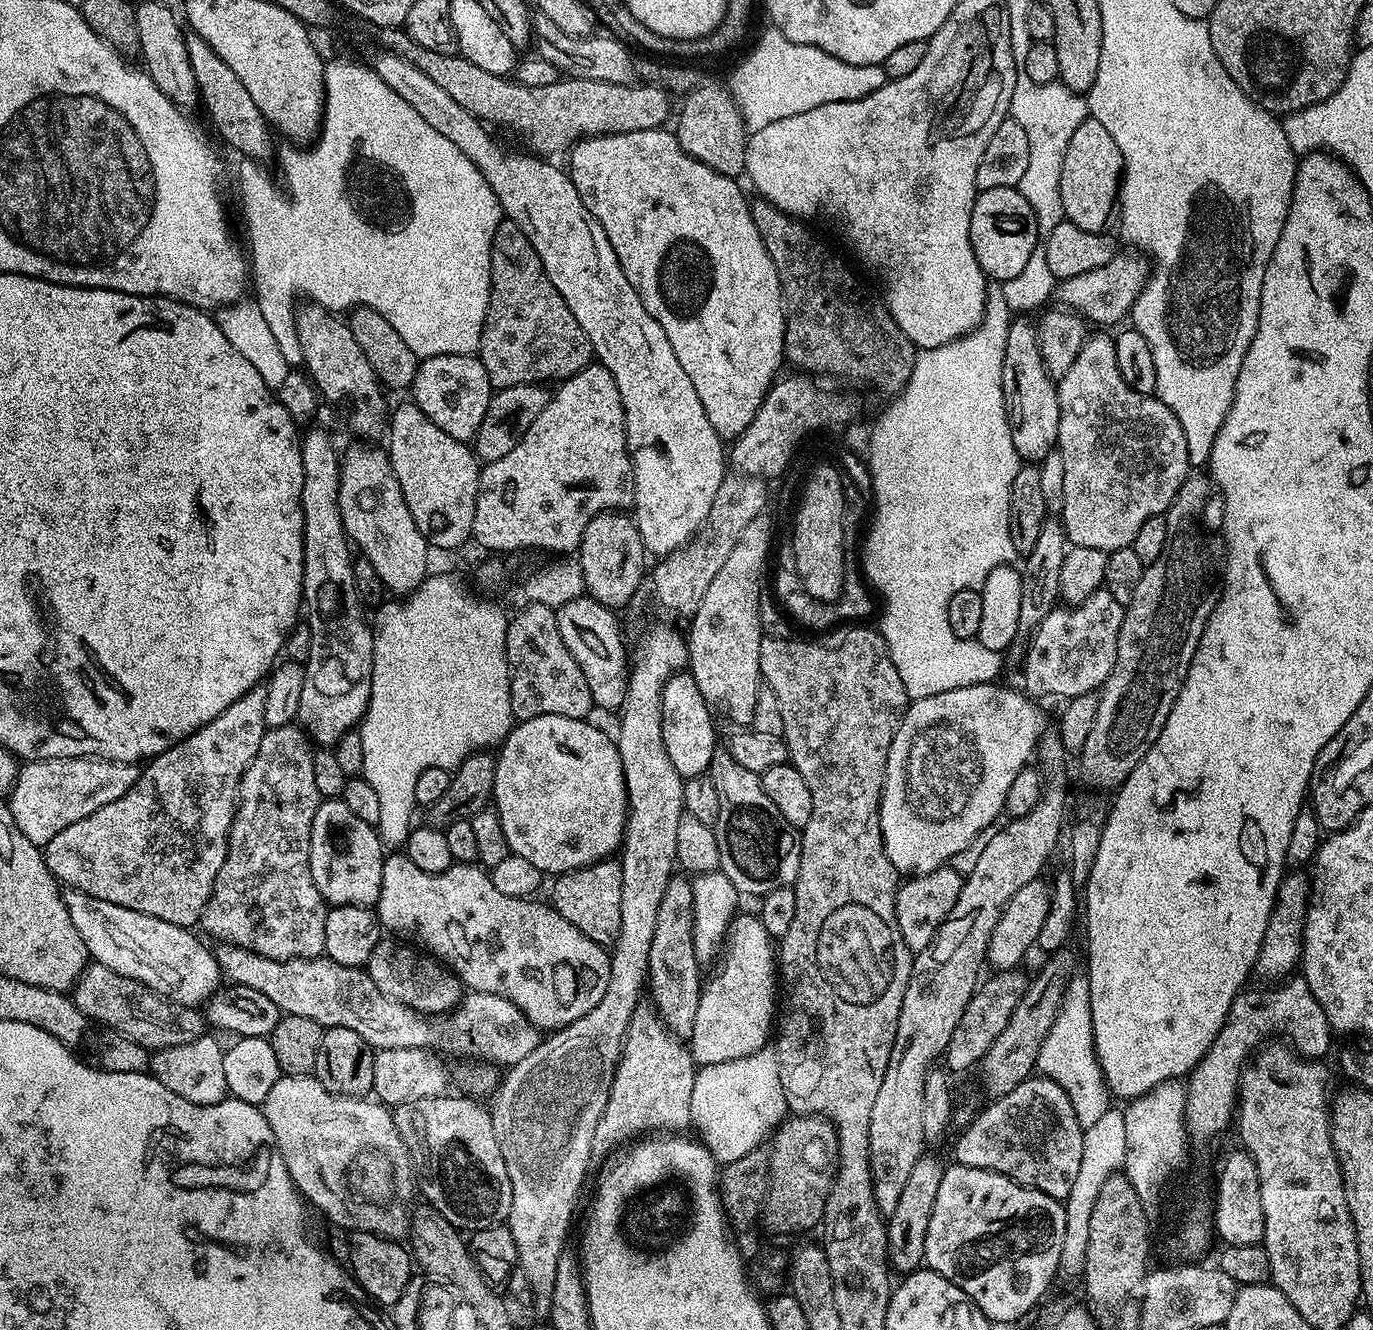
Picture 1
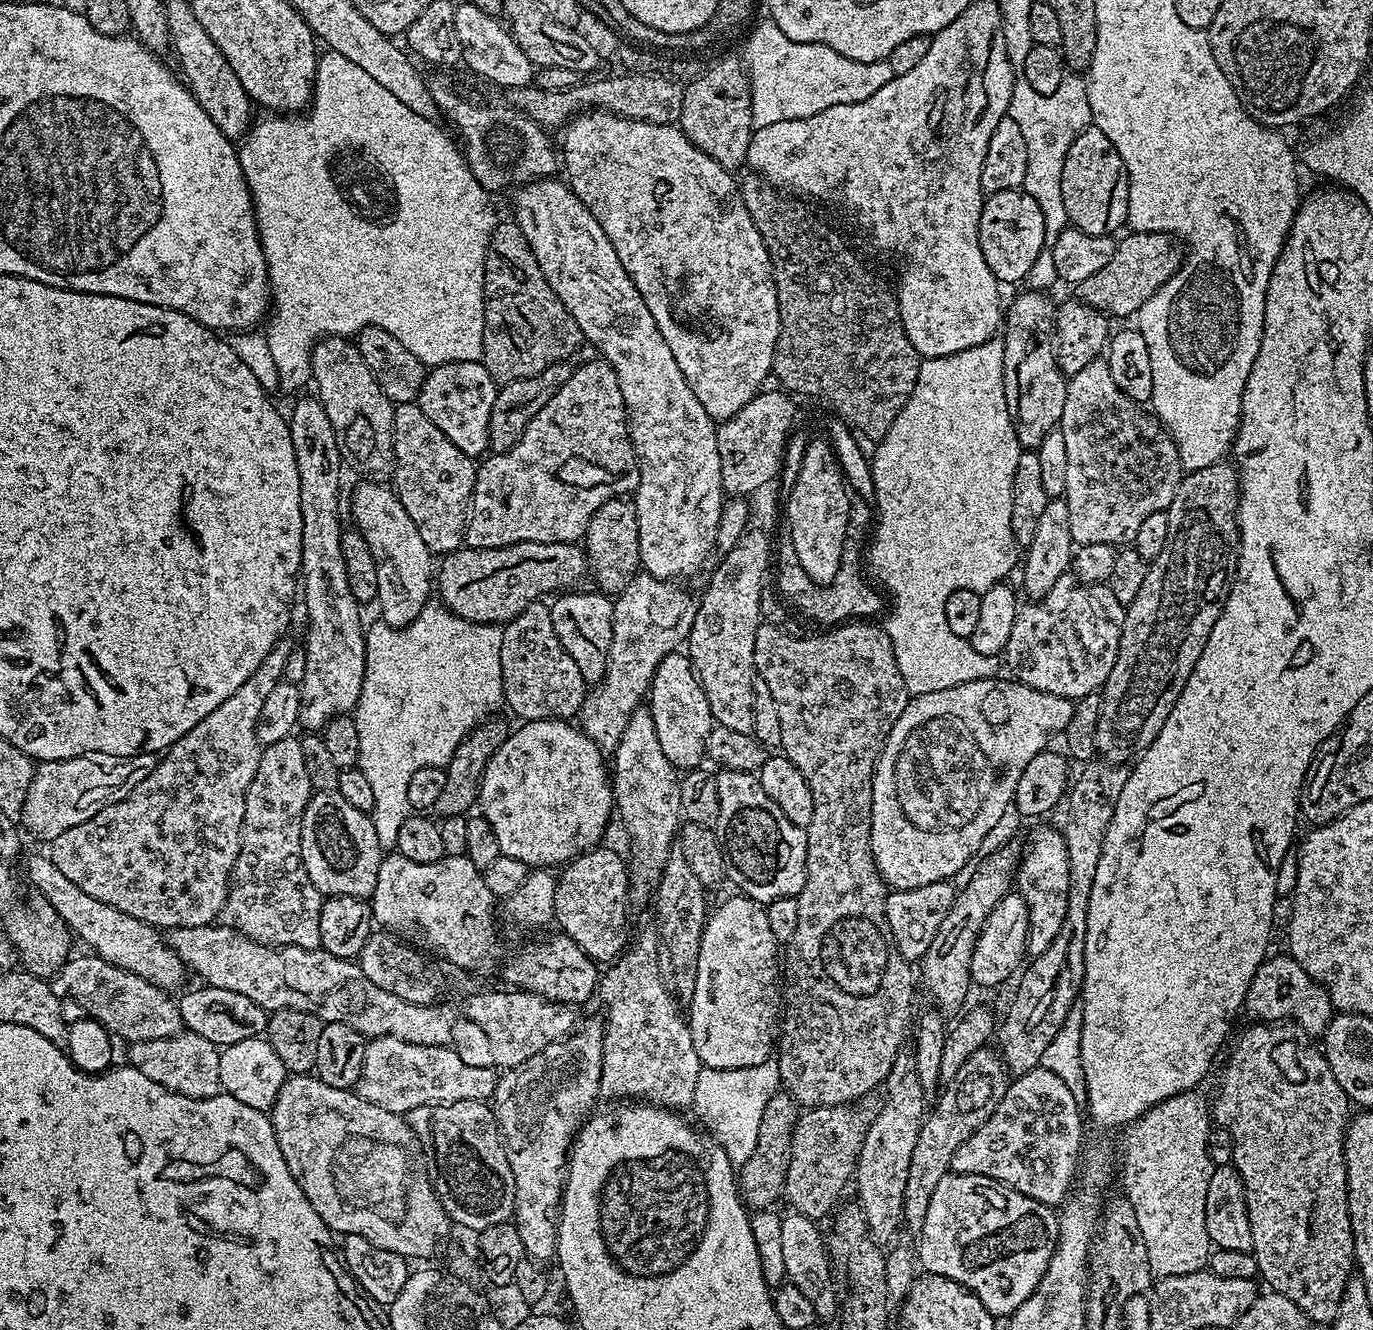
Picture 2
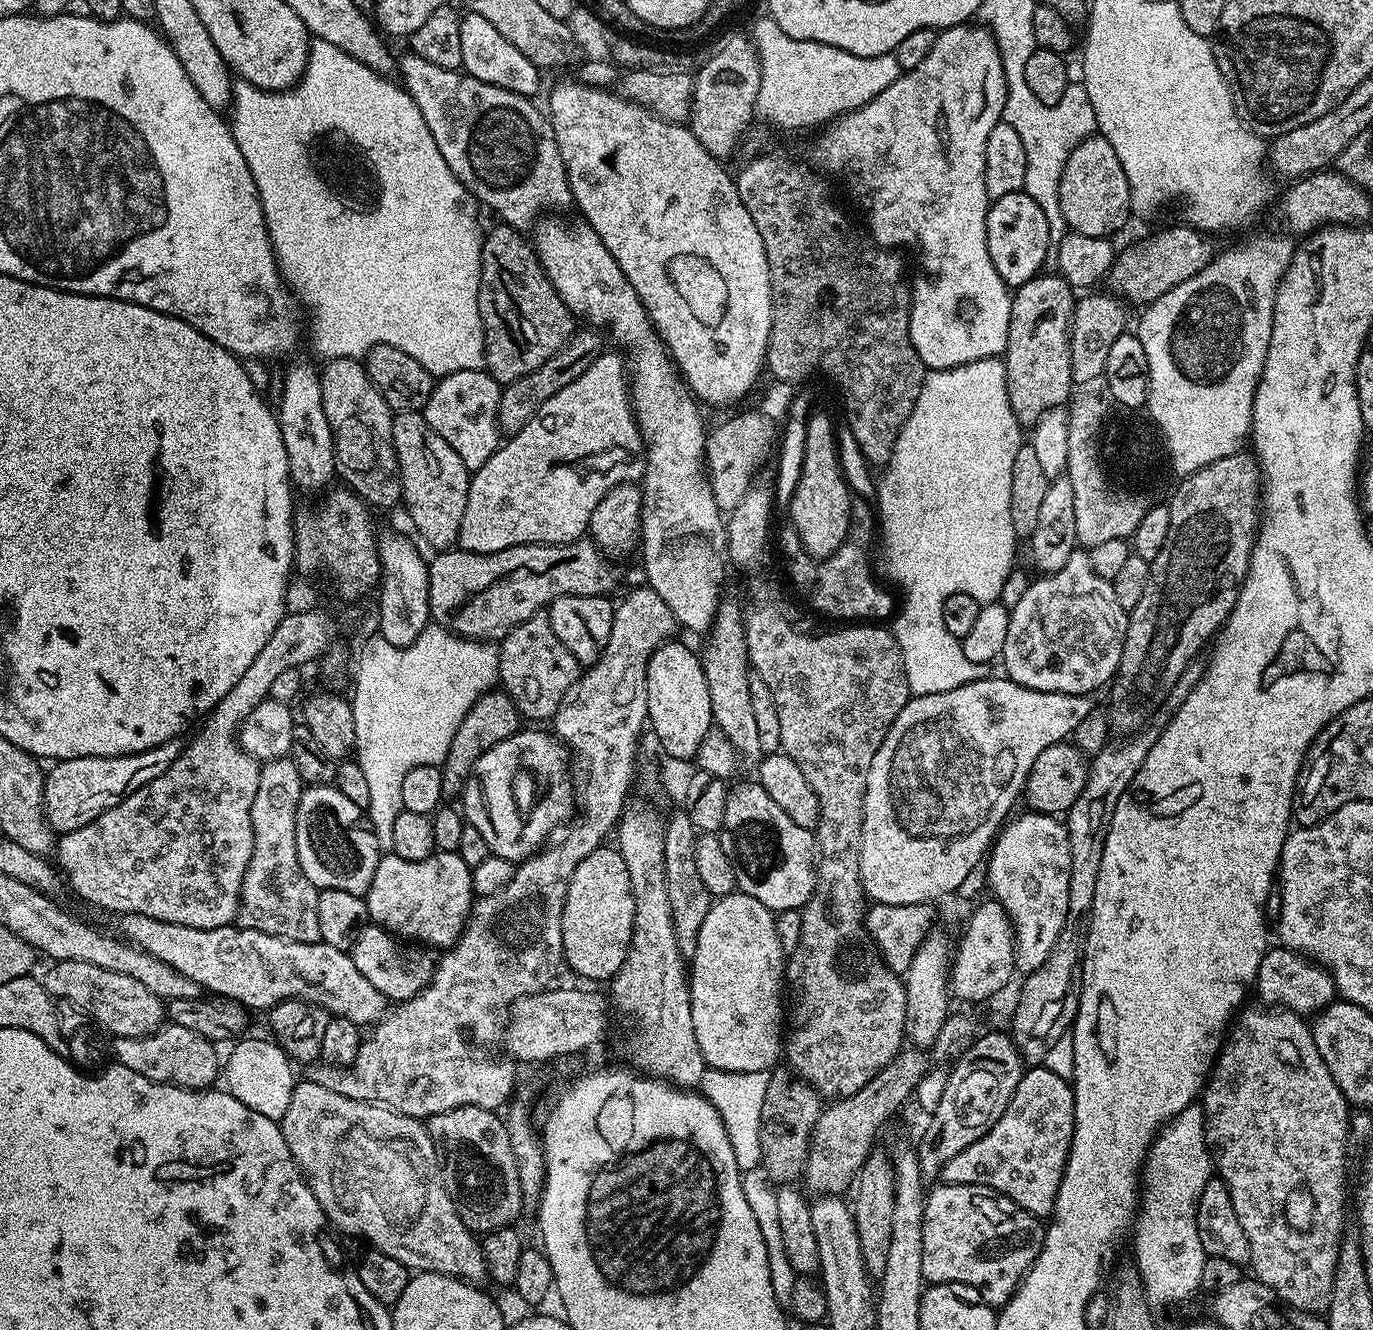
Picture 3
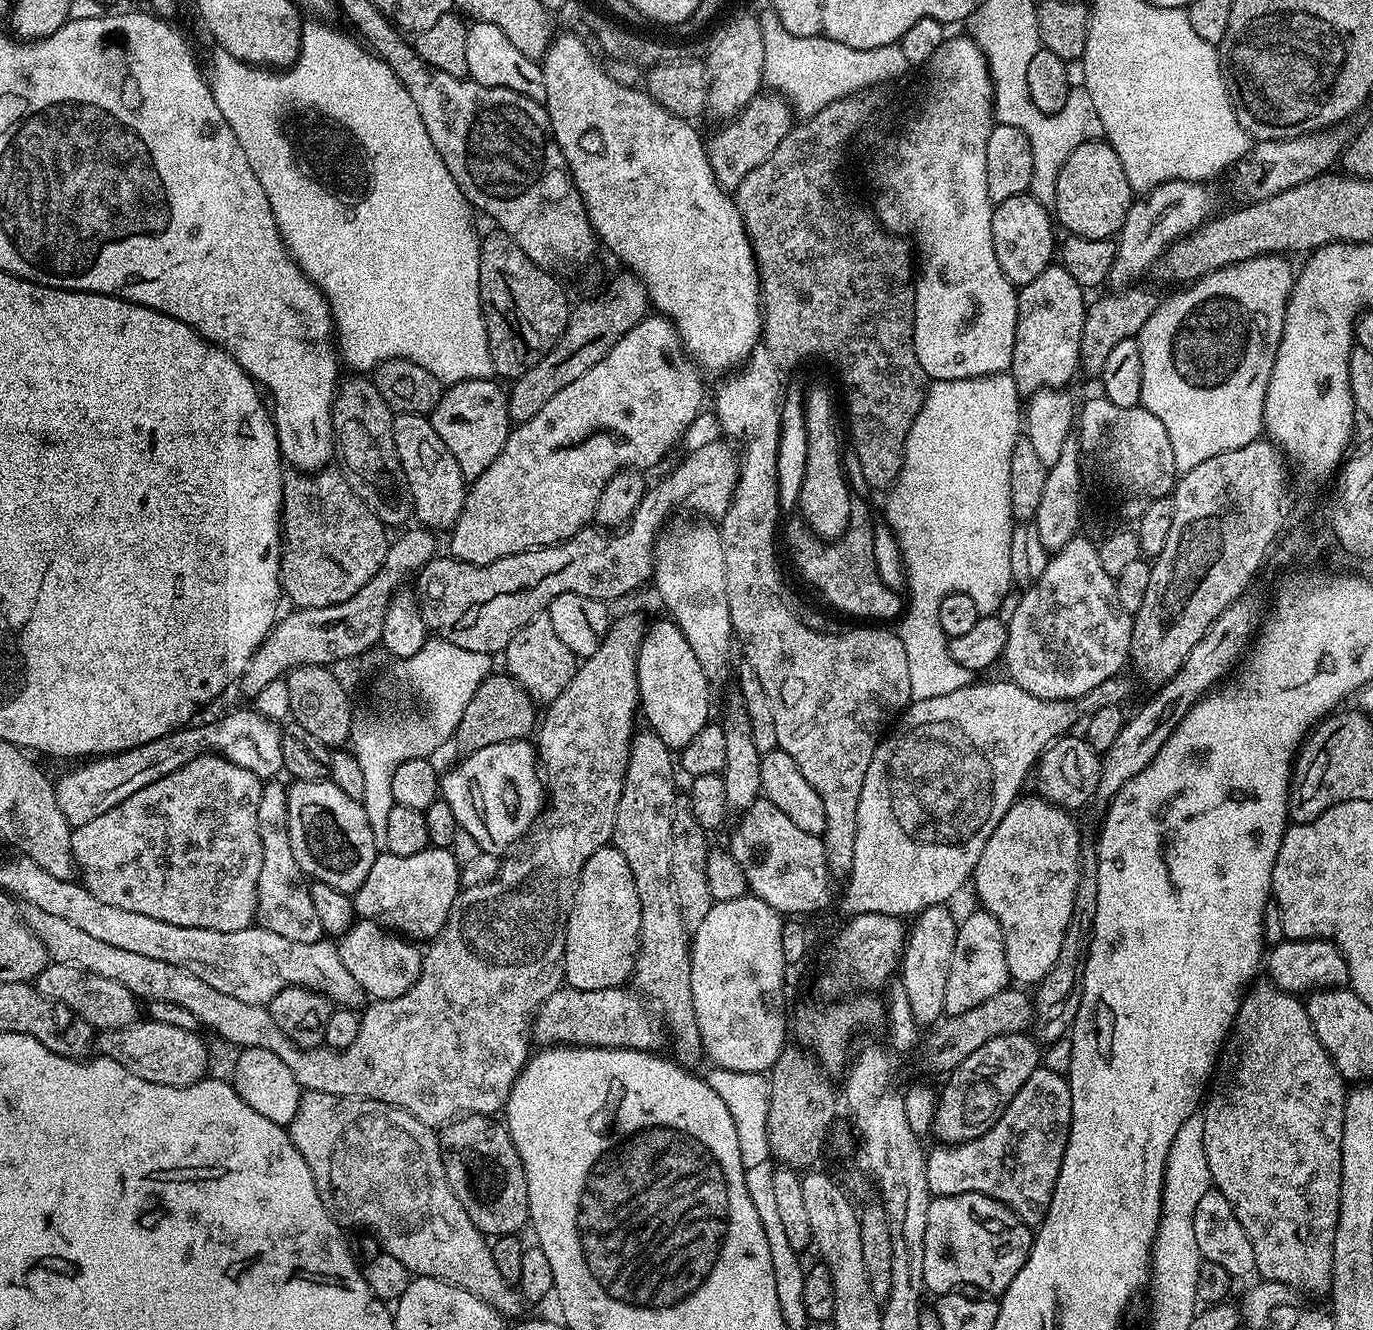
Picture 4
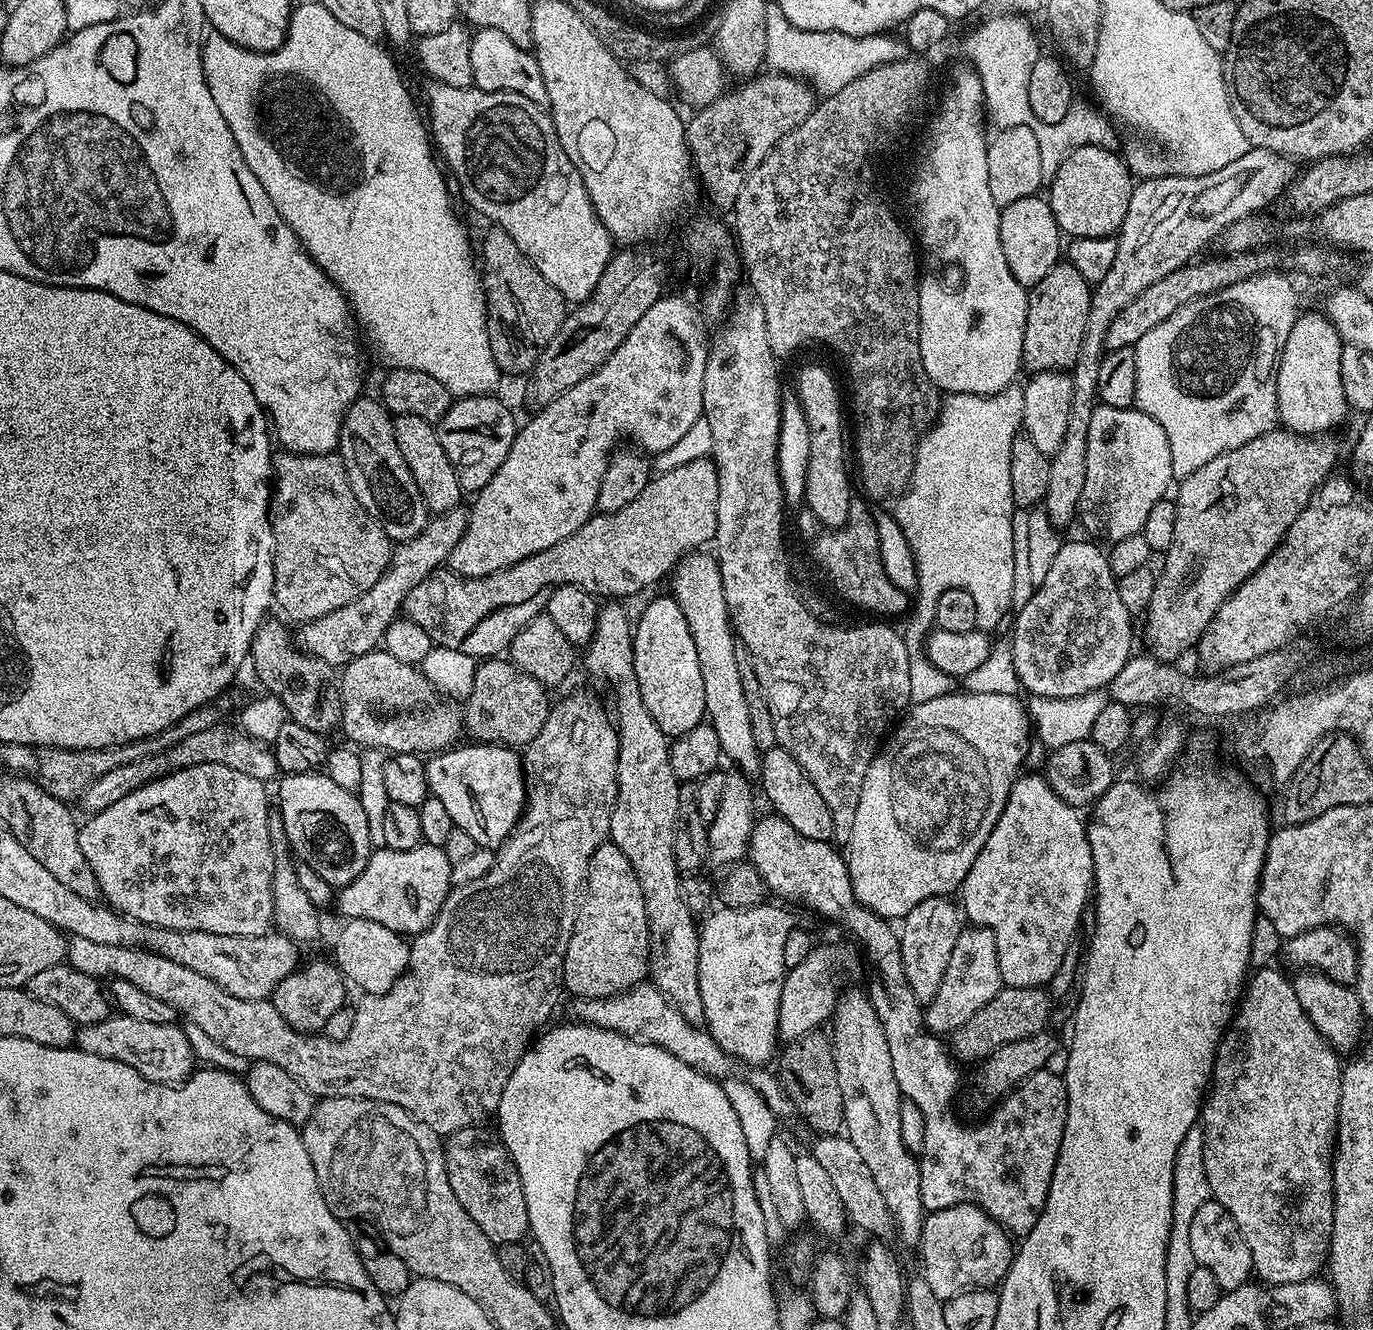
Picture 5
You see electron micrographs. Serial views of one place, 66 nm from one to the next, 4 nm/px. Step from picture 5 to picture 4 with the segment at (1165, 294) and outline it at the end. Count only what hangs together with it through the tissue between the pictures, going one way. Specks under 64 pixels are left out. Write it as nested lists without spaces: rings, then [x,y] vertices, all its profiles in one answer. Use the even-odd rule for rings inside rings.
[[[1132,286],[1127,290],[1121,291],[1116,296],[1104,296],[1101,300],[1096,300],[1087,305],[1084,314],[1084,325],[1082,326],[1082,342],[1080,343],[1080,368],[1092,378],[1099,377],[1102,366],[1106,366],[1106,358],[1113,352],[1114,346],[1118,346],[1118,342],[1130,340],[1139,337],[1142,326],[1146,326],[1146,322],[1150,318],[1150,314],[1154,314],[1158,297],[1148,288],[1140,288],[1141,286]]]

